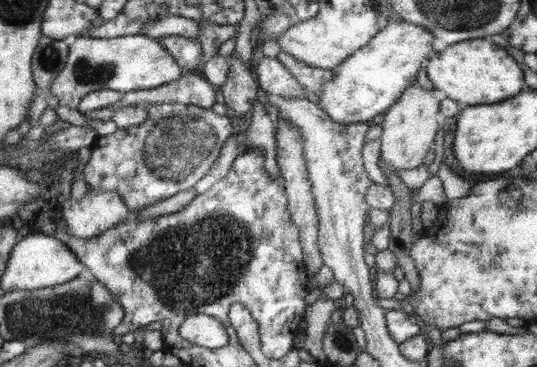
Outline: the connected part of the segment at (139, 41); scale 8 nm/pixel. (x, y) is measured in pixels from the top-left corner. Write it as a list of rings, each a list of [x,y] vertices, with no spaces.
[[[143,34],[110,39],[79,36],[75,43],[69,46],[65,67],[51,81],[51,87],[46,93],[59,101],[59,106],[55,109],[59,120],[83,127],[90,124],[89,120],[79,113],[80,102],[92,91],[112,89],[127,93],[131,90],[155,89],[175,82],[184,73],[184,68],[177,63],[176,56],[155,38]]]

